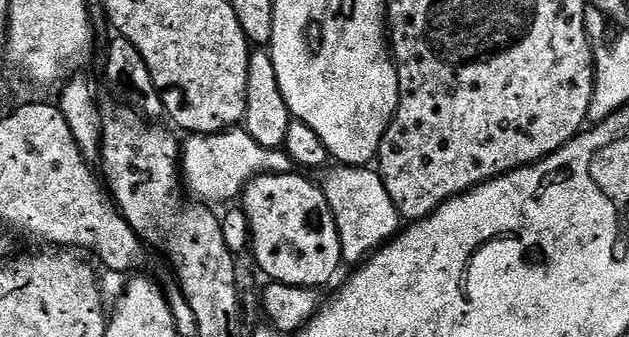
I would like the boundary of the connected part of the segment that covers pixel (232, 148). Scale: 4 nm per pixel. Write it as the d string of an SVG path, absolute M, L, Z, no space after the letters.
M243 128L224 130L220 134L194 134L185 139L182 142L178 170L182 175L183 189L200 204L239 199L249 179L259 174L293 173L296 168L283 149L262 148L262 144L258 144Z

